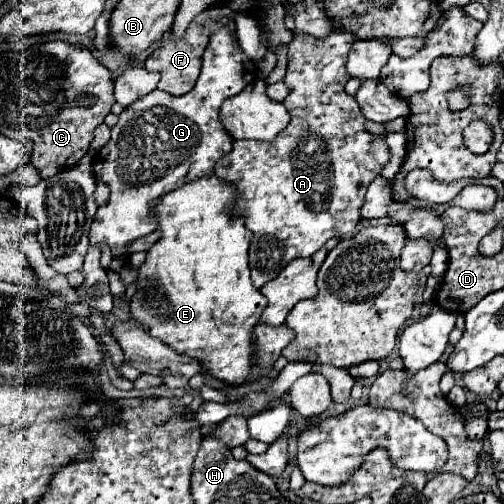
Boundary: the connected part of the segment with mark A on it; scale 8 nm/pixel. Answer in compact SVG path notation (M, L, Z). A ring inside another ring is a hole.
M333 30L333 34L323 40L309 38L307 34L295 34L289 44L287 74L283 78L289 88L289 94L283 100L283 106L291 114L289 126L271 142L233 142L233 150L215 164L215 174L225 182L231 182L239 192L233 214L243 216L245 224L249 224L249 230L253 232L251 280L257 290L265 282L277 278L291 260L315 254L335 234L353 232L361 222L359 208L363 206L365 192L381 172L381 166L389 160L389 148L383 136L373 136L363 128L365 116L361 114L357 100L343 90L345 82L351 78L345 64L353 38L355 36L351 32L339 30Z

